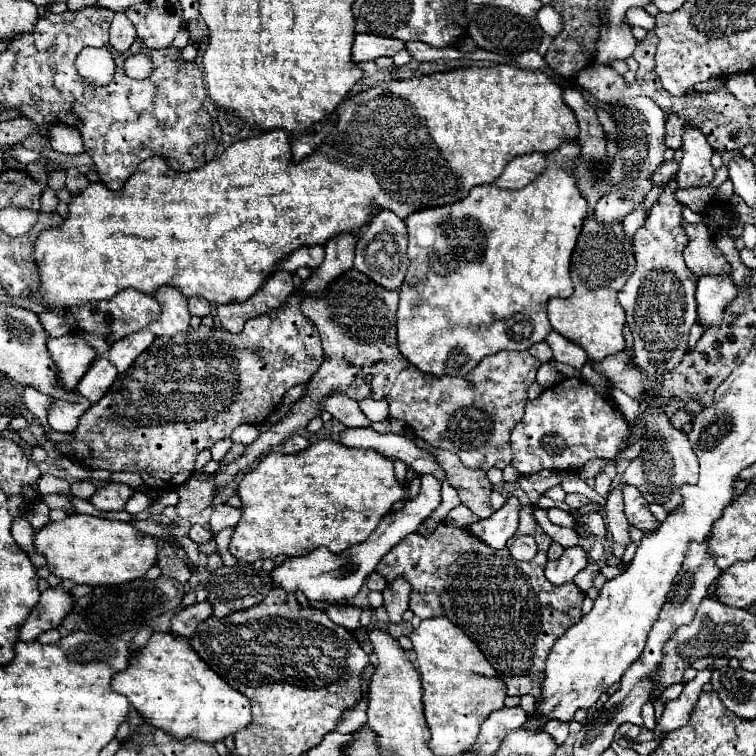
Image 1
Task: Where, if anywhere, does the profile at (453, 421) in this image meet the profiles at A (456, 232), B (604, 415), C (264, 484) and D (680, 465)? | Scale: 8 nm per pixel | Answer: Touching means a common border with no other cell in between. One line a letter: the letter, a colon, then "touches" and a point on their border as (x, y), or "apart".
A: touches (470, 370)
B: touches (513, 429)
C: apart
D: apart

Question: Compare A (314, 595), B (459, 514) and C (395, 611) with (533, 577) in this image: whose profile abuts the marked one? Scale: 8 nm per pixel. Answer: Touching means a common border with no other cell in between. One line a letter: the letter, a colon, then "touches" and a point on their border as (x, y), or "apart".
A: touches (393, 546)
B: touches (456, 526)
C: touches (409, 584)

